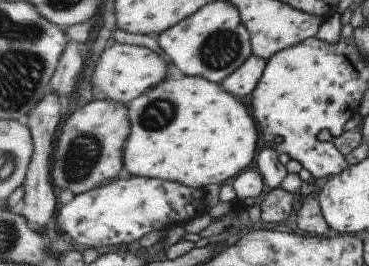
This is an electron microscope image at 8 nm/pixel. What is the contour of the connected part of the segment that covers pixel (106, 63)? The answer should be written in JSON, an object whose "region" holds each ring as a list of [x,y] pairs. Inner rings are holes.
{"region":[[[114,43],[108,49],[104,49],[91,77],[93,88],[100,94],[104,94],[105,100],[114,100],[122,104],[130,104],[136,98],[142,96],[147,90],[158,86],[168,74],[168,66],[171,62],[152,50],[141,45],[127,43]]]}

